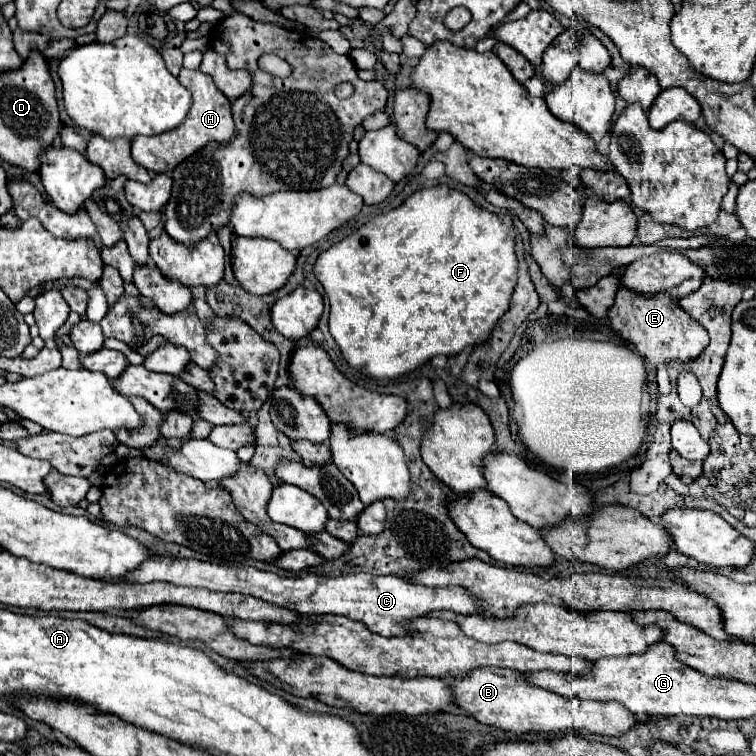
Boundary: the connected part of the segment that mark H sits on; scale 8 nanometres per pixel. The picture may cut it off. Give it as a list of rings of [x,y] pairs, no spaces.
[[[181,69],[179,73],[179,83],[185,85],[191,95],[193,95],[193,103],[189,109],[189,115],[185,117],[185,123],[181,127],[175,127],[175,131],[167,131],[161,135],[151,135],[151,137],[133,137],[131,141],[131,157],[137,165],[145,167],[151,173],[169,173],[177,167],[177,163],[181,163],[183,159],[187,159],[189,155],[193,155],[195,151],[199,151],[201,147],[205,147],[211,141],[217,141],[219,145],[227,143],[233,133],[235,133],[235,123],[231,117],[231,103],[229,99],[215,87],[215,83],[209,79],[209,75],[191,69]]]

